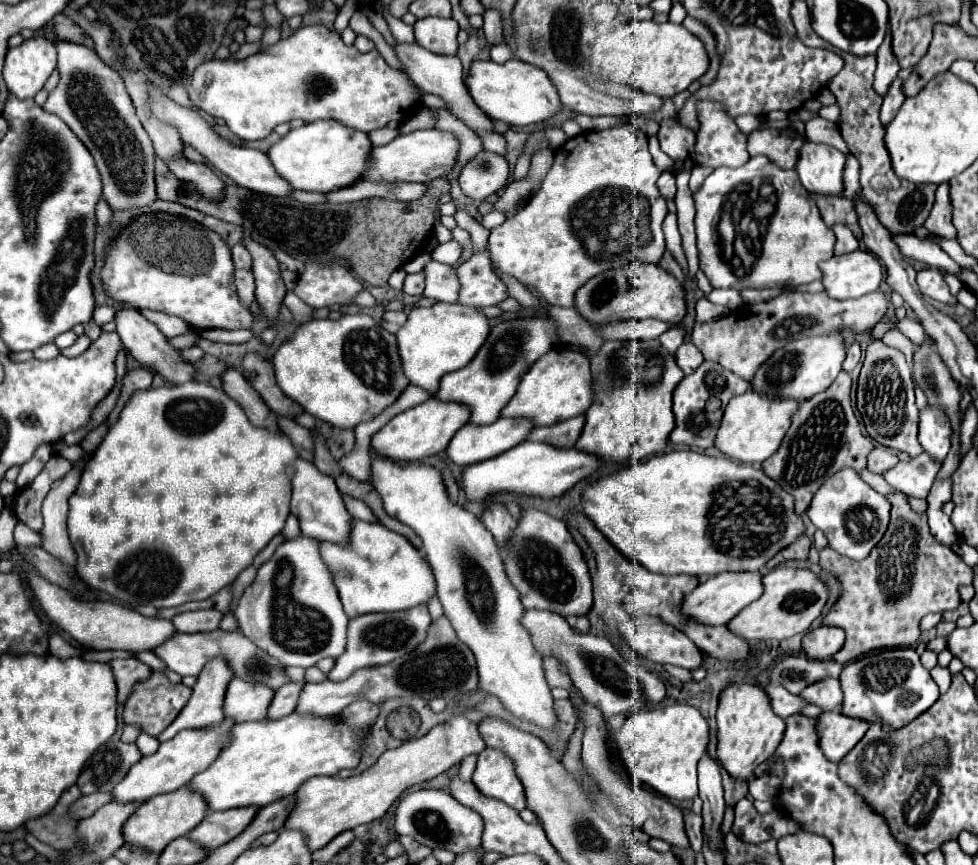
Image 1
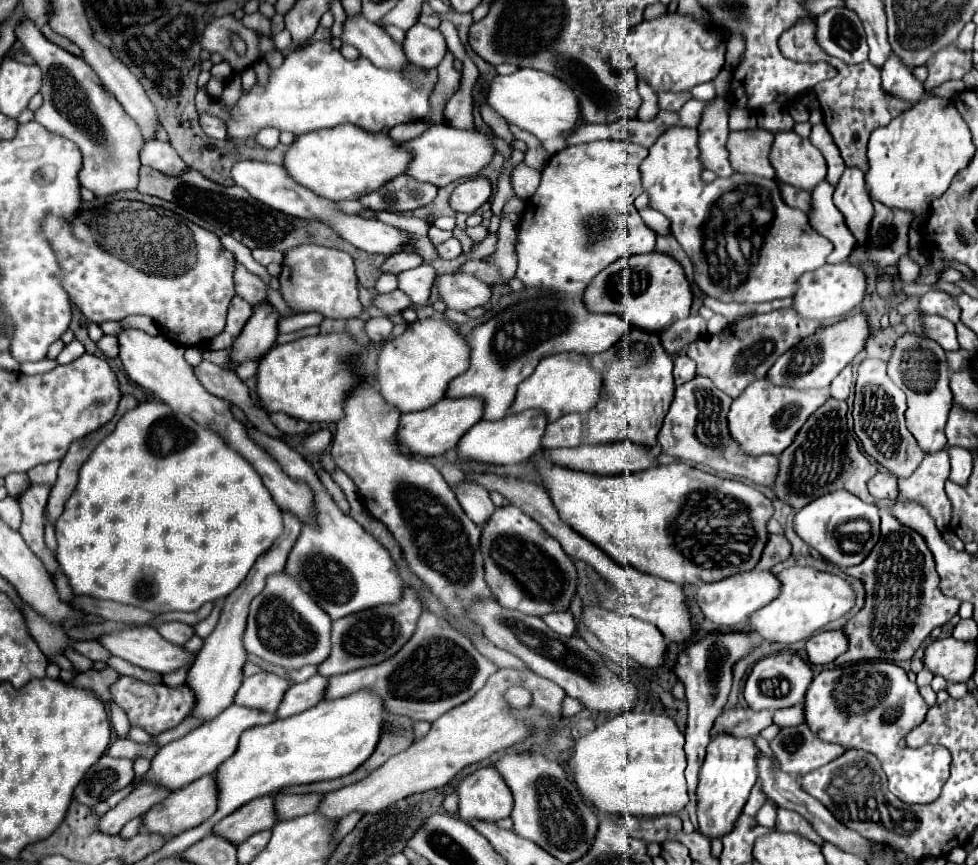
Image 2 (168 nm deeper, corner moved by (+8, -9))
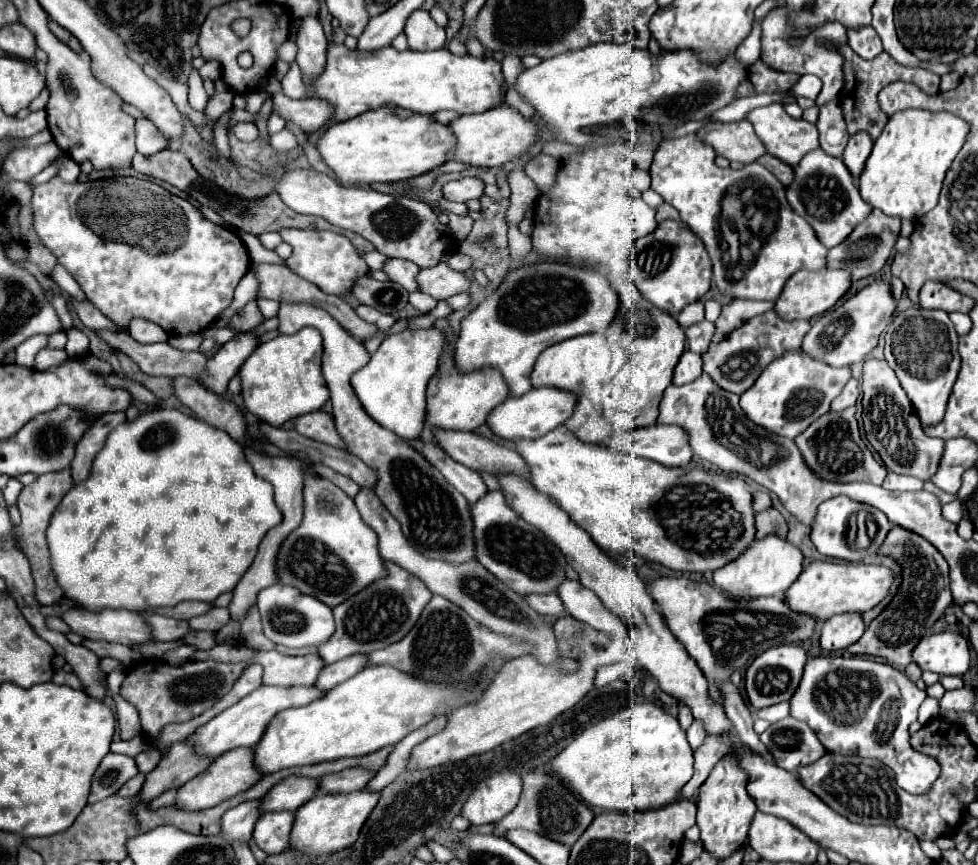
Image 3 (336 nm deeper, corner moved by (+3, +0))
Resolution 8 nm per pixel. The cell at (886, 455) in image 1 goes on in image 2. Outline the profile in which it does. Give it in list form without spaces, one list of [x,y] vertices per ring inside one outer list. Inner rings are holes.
[[[878,473],[872,477],[872,483],[868,483],[868,489],[874,499],[898,499],[898,479],[892,473]]]

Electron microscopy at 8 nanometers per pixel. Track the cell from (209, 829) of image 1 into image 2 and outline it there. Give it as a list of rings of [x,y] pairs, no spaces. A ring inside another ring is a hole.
[[[276,795],[260,797],[256,801],[250,801],[248,805],[242,805],[242,809],[236,809],[236,813],[232,813],[232,815],[224,817],[220,823],[216,823],[212,833],[222,835],[222,837],[230,839],[232,843],[240,845],[250,835],[264,831],[264,829],[272,829],[278,823],[274,799],[276,799]]]

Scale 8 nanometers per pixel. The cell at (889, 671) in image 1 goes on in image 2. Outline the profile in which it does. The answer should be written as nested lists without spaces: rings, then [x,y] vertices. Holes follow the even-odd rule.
[[[858,661],[858,663],[844,663],[832,669],[822,669],[810,683],[806,695],[804,695],[804,721],[812,729],[816,737],[820,737],[826,743],[842,745],[844,749],[860,749],[866,753],[872,753],[880,763],[888,777],[888,789],[894,793],[900,801],[908,805],[926,805],[932,803],[948,779],[950,769],[950,752],[940,745],[928,744],[925,748],[904,749],[900,741],[908,731],[912,731],[918,723],[924,721],[928,705],[924,703],[922,695],[918,693],[918,687],[914,681],[910,681],[908,673],[892,663],[886,661]]]

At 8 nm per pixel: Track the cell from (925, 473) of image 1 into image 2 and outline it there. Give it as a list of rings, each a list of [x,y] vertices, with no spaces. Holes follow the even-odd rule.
[[[942,449],[940,453],[926,455],[912,477],[898,479],[900,495],[912,497],[912,501],[920,501],[920,505],[924,505],[930,511],[941,531],[948,528],[952,515],[952,505],[944,491],[948,475],[950,475],[950,457],[948,451]]]

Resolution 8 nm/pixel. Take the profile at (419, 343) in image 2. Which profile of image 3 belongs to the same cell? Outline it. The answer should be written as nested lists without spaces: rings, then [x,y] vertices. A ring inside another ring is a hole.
[[[437,326],[387,334],[379,350],[371,356],[369,364],[361,368],[361,372],[353,374],[351,386],[365,412],[377,420],[377,424],[405,440],[413,440],[425,426],[425,388],[429,380],[439,372],[439,360],[447,352],[447,336]]]

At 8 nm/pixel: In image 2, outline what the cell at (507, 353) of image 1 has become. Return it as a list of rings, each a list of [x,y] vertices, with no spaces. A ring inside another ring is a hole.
[[[554,293],[524,299],[470,331],[470,367],[448,385],[446,397],[480,397],[486,403],[484,419],[498,421],[508,415],[518,383],[536,369],[540,359],[562,351],[602,353],[620,341],[626,329],[628,325],[622,317],[616,317],[616,313],[592,313],[582,299],[564,299]]]

